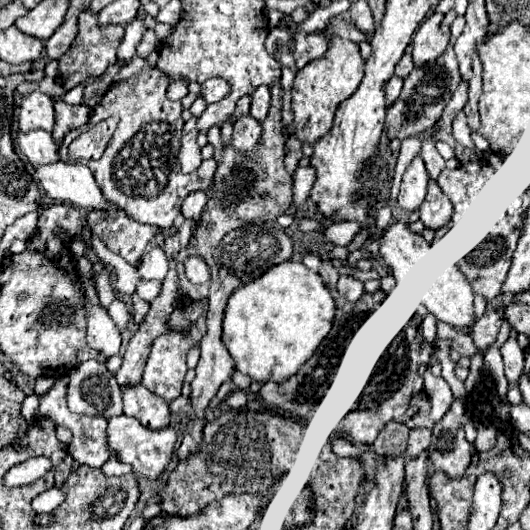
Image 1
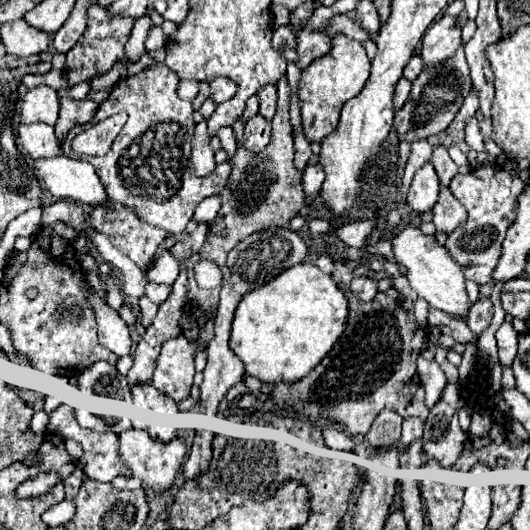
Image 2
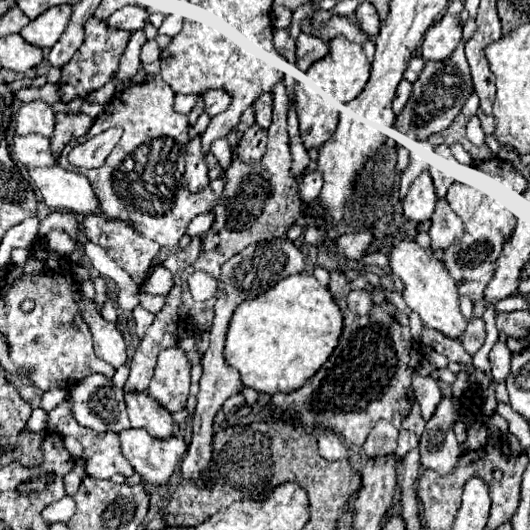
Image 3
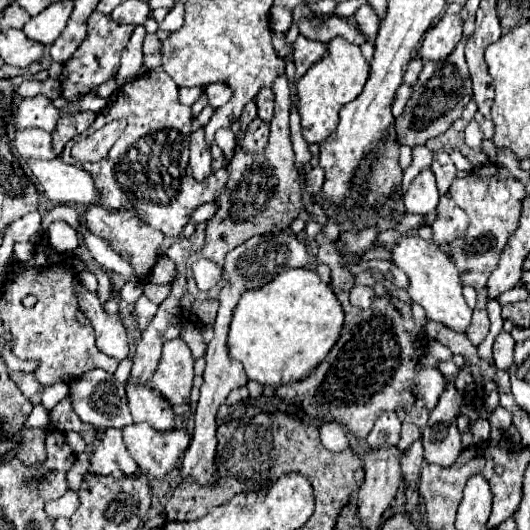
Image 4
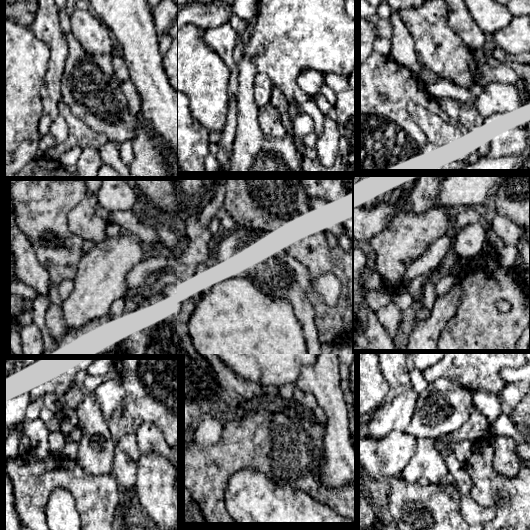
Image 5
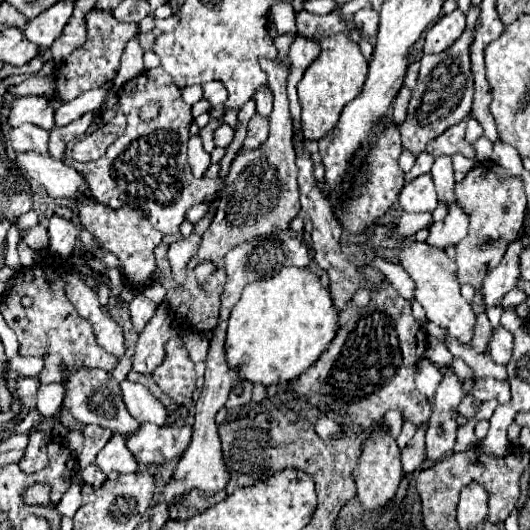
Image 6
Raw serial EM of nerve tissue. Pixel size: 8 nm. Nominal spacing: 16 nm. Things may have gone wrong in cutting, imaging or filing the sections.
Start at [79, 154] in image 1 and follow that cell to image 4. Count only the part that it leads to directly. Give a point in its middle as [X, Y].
[95, 148]

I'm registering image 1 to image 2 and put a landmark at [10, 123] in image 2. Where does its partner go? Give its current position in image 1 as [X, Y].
[7, 130]

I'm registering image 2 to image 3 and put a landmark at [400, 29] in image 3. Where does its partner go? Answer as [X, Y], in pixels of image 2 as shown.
[400, 27]

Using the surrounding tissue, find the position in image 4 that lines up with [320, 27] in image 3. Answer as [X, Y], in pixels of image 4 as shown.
[319, 29]

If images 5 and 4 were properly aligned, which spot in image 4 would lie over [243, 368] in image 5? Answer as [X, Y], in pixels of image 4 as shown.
[298, 368]

